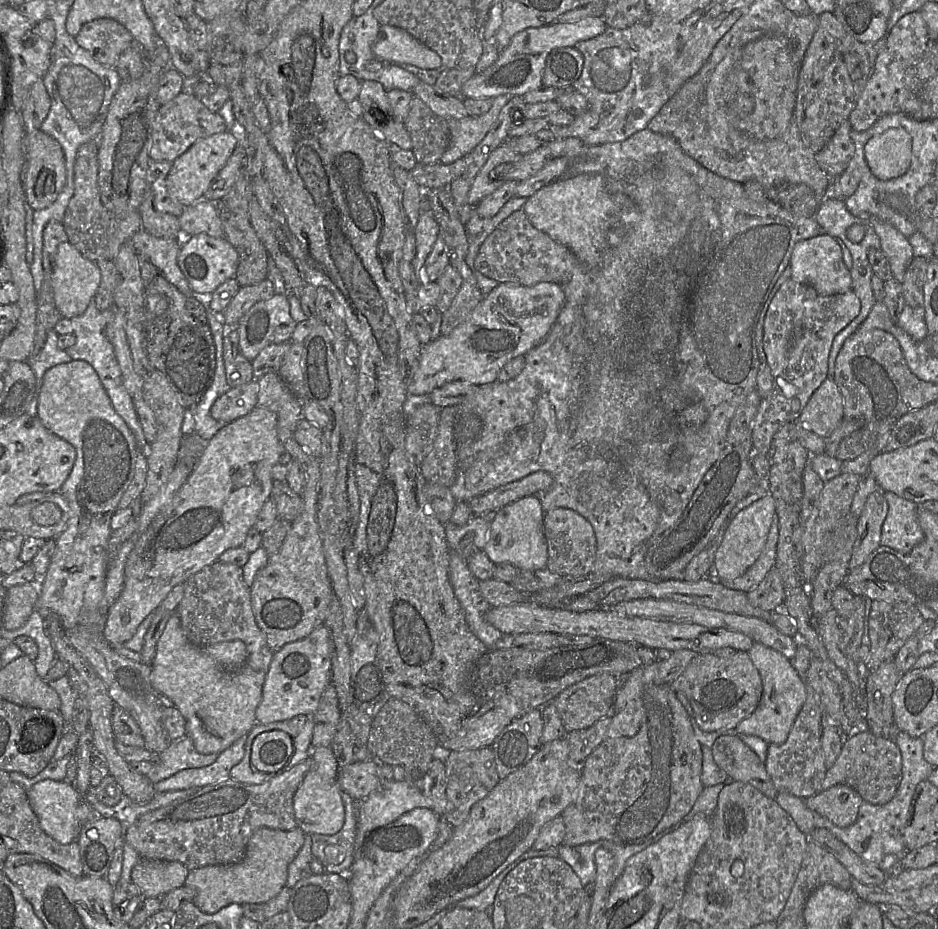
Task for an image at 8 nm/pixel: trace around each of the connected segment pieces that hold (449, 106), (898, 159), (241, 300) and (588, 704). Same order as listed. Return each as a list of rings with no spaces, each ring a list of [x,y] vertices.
[[[420,81],[413,89],[412,94],[420,98],[435,114],[449,118],[463,118],[469,115],[463,99],[456,98],[436,90],[433,85]]]
[[[893,128],[873,137],[865,146],[865,160],[879,180],[904,175],[912,158],[912,137],[903,128]]]
[[[264,279],[258,284],[240,287],[232,301],[223,311],[223,318],[228,327],[236,327],[239,320],[256,303],[267,300],[275,294],[273,283]]]
[[[610,673],[593,675],[555,696],[551,702],[566,732],[587,728],[610,714],[620,679]]]

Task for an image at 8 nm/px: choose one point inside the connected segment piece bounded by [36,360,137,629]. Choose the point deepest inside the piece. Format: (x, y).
(72, 404)

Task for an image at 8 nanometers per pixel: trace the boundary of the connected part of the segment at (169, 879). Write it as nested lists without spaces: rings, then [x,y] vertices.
[[[140,858],[131,872],[132,882],[144,898],[161,898],[182,887],[190,870],[177,861]]]

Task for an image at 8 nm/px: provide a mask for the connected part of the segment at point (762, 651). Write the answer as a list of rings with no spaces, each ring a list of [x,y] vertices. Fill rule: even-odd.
[[[754,643],[747,652],[762,680],[762,695],[753,713],[735,727],[738,734],[754,735],[768,744],[782,744],[807,698],[806,685],[793,665],[793,661],[780,652]]]

